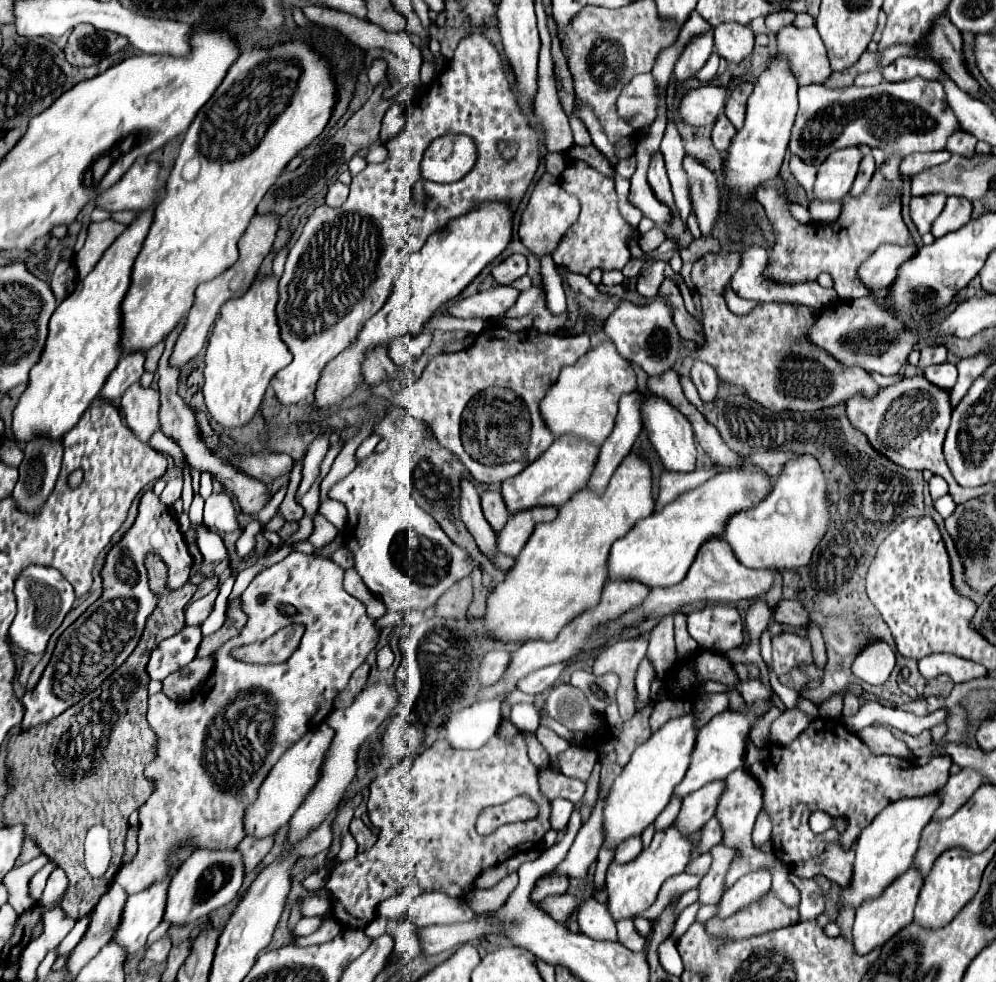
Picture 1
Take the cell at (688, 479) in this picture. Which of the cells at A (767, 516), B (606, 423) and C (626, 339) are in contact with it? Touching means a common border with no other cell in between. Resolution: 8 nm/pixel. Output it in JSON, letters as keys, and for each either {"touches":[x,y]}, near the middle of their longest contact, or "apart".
{"A":"apart","B":"apart","C":"apart"}

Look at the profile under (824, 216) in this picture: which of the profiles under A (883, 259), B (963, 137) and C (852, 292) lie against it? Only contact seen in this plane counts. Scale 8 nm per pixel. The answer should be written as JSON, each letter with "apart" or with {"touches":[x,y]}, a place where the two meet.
{"A":"apart","B":"apart","C":{"touches":[833,220]}}

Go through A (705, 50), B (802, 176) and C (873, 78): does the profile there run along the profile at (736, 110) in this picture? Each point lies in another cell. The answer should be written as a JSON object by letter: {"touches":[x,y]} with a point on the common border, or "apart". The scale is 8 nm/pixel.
{"A":"apart","B":"apart","C":"apart"}

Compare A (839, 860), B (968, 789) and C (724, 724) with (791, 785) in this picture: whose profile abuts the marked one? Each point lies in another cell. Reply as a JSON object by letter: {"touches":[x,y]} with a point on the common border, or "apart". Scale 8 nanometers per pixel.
{"A":{"touches":[823,852]},"B":{"touches":[943,786]},"C":{"touches":[745,751]}}

